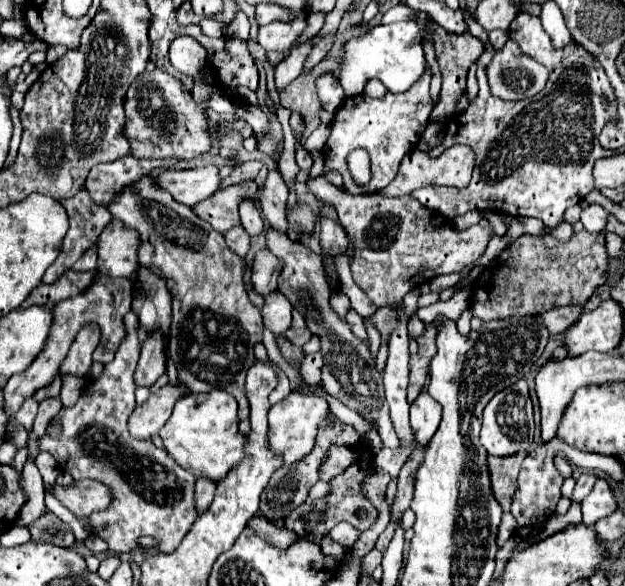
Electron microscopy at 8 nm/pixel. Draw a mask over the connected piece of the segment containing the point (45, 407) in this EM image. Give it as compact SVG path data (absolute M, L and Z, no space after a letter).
M57 397L57 399L45 399L45 401L41 401L39 403L39 411L37 411L37 417L35 417L35 423L33 423L33 429L31 429L31 433L29 433L29 456L32 457L33 460L40 453L40 449L37 445L39 445L39 439L45 435L45 429L47 429L47 425L49 425L49 421L57 415L61 411L61 399Z

